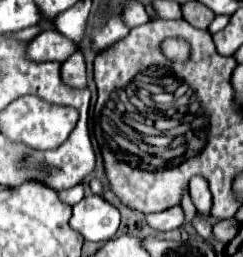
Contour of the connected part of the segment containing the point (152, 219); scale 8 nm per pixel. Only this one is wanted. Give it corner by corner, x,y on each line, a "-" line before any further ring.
172,206
160,214
146,214
146,222
156,230
174,230
184,222
184,210
180,206

